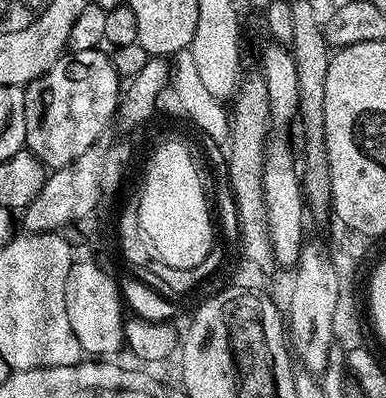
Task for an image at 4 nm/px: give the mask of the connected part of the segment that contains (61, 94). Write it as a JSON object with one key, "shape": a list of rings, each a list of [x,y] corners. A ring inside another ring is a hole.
{"shape":[[[101,50],[70,51],[57,59],[40,79],[33,79],[25,88],[26,92],[26,146],[25,150],[35,155],[43,168],[57,169],[74,163],[80,153],[99,142],[102,130],[110,118],[115,118],[120,105],[120,76],[115,70],[111,56],[101,55]]]}

